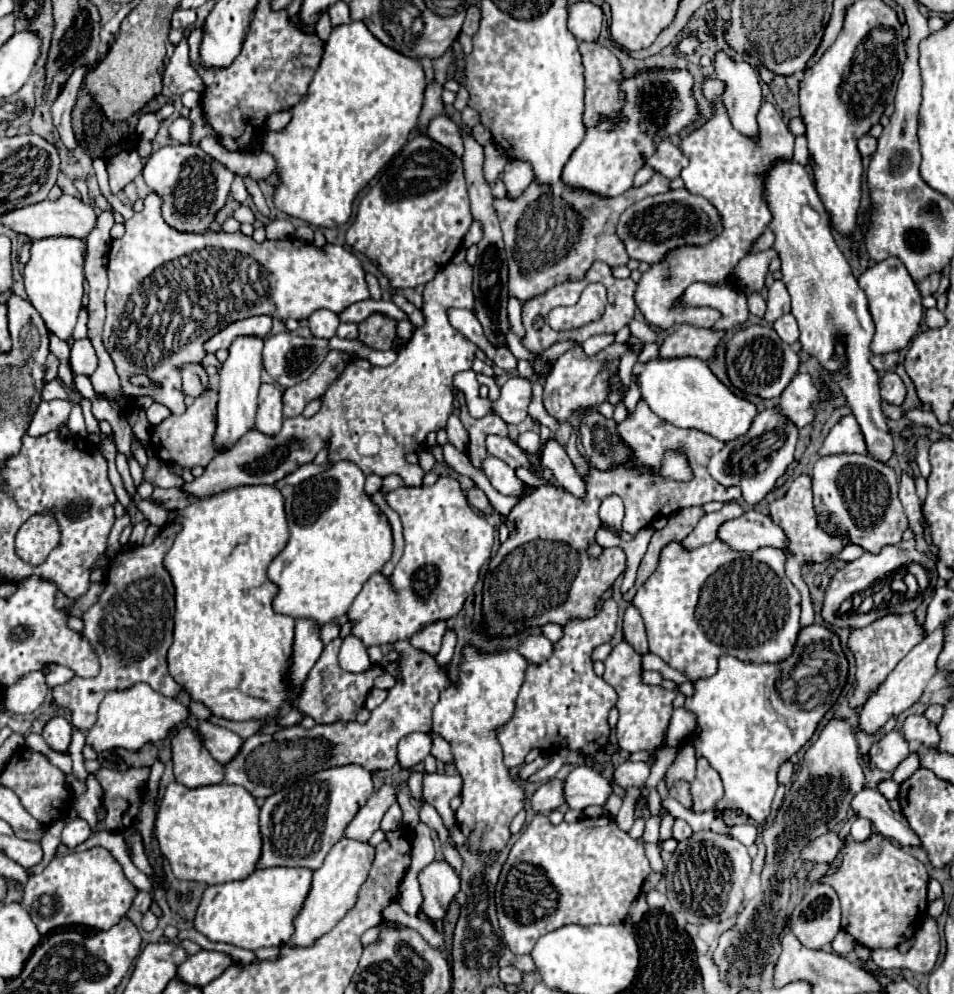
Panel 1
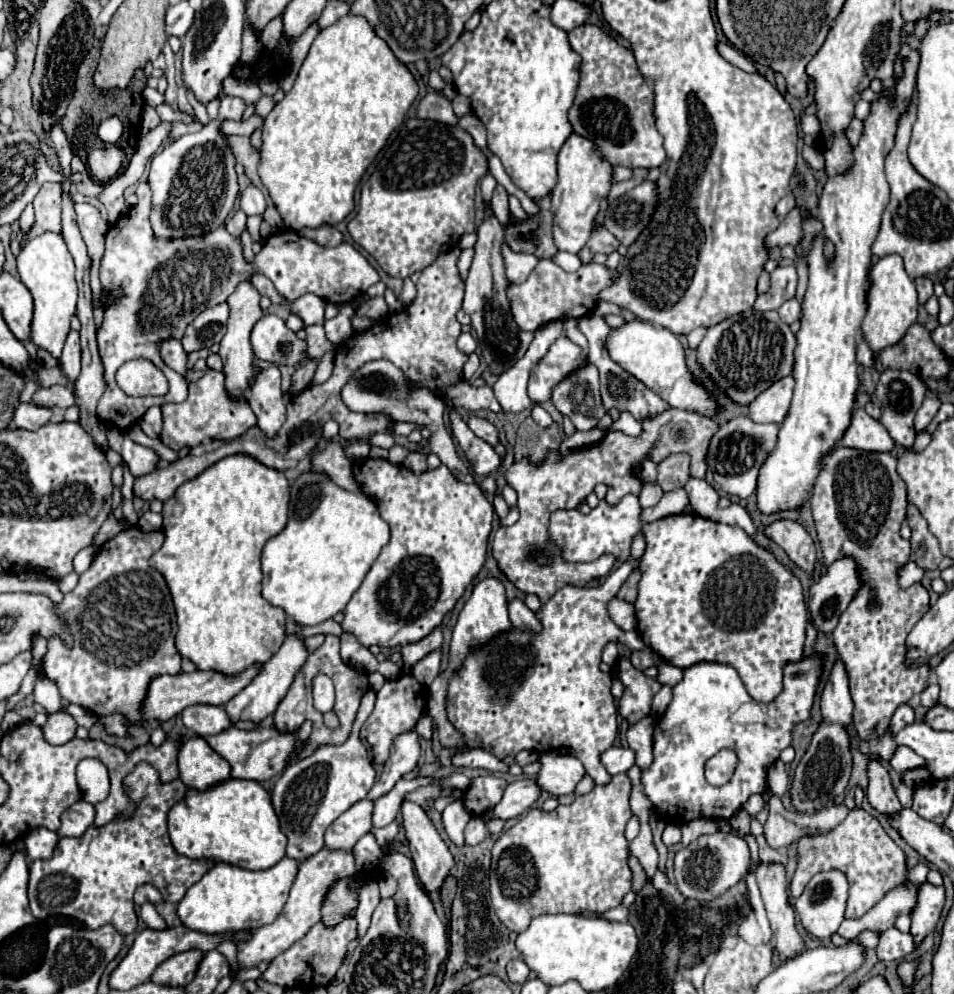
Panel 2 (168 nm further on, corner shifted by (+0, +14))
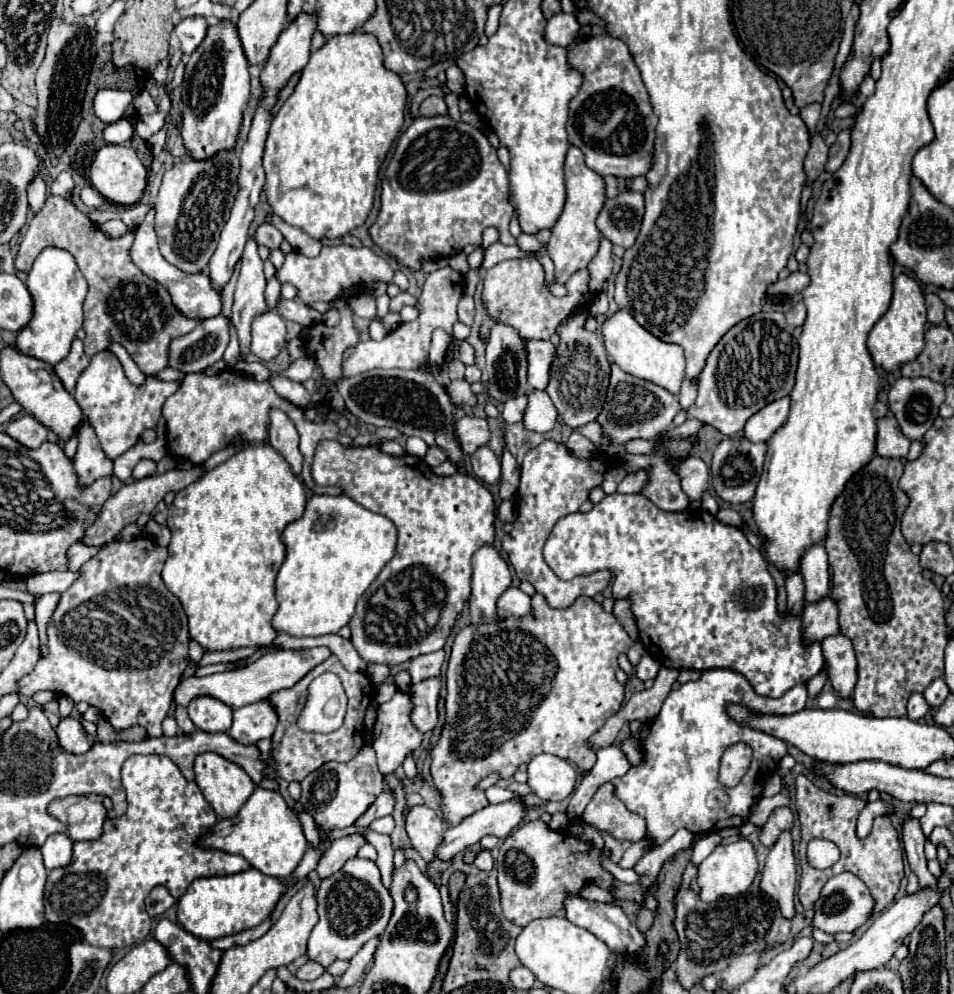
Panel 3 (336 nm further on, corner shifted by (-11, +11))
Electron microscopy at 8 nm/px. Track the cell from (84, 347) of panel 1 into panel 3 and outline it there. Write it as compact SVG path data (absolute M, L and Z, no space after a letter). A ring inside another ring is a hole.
M75 339L73 345L71 345L69 355L67 355L63 361L59 361L59 363L53 367L53 371L55 371L55 375L61 379L63 387L65 387L69 393L73 393L75 383L77 383L77 375L81 375L81 371L83 371L87 365L89 365L89 357L87 357L85 351L83 351L83 341Z

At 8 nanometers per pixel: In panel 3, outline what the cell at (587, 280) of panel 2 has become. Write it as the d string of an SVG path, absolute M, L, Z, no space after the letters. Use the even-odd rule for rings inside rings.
M529 255L525 259L507 259L497 263L495 267L487 269L483 275L483 293L481 301L487 311L487 315L495 323L503 323L513 327L521 337L527 339L551 339L555 333L557 323L573 311L573 307L583 307L589 305L593 293L587 287L589 275L585 271L577 271L573 279L567 283L567 297L555 297L547 287L545 287L545 275L543 275L543 265L535 259L535 255Z

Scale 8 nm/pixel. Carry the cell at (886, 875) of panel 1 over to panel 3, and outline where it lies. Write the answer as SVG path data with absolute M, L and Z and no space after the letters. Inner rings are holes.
M797 775L795 805L797 805L797 813L799 813L799 821L801 821L801 845L799 845L801 879L799 879L799 891L797 891L801 905L805 909L811 909L815 905L815 901L819 899L823 885L831 877L835 877L837 873L843 873L843 871L851 871L873 891L873 897L877 899L875 915L879 911L883 911L885 907L889 907L889 903L893 903L893 899L899 891L899 883L903 879L903 847L901 847L895 827L891 825L891 819L889 817L875 817L873 831L869 833L869 837L859 839L855 835L855 823L857 823L857 815L867 805L867 801L853 797L853 795L833 795L833 793L821 791L805 775ZM815 837L829 839L839 847L841 859L839 859L839 863L835 863L835 867L817 871L807 863L805 847Z

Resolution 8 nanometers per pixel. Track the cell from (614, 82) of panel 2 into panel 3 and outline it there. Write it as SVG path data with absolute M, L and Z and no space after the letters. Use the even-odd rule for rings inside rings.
M607 33L595 35L587 41L575 43L569 49L567 59L569 59L569 65L583 75L579 93L569 103L569 121L567 121L569 145L581 149L585 155L587 167L597 171L601 177L613 175L619 179L631 179L637 175L645 175L645 171L649 171L649 163L653 157L657 117L653 115L647 89L641 81L641 75L629 55L629 49L625 47L625 43Z

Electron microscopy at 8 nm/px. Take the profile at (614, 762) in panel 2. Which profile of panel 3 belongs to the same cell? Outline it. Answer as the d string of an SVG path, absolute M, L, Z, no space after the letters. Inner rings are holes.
M617 745L611 747L603 747L597 751L597 761L591 767L591 771L581 779L579 787L575 789L571 803L567 807L567 815L571 819L579 819L589 803L589 799L597 793L597 789L607 783L613 781L615 777L625 775L625 771L629 771L631 763L627 761L627 757L623 755L623 751Z

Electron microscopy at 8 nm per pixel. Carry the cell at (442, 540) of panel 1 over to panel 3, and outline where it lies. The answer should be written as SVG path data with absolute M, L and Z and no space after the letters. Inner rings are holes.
M319 441L311 467L317 485L337 485L347 497L369 511L389 517L397 527L395 557L381 569L377 579L357 601L355 615L349 621L351 643L367 663L401 665L417 655L443 649L457 615L471 595L471 555L495 539L495 503L491 493L473 477L455 473L451 477L435 475L429 465L413 455L393 457L377 445L345 447L339 441Z

